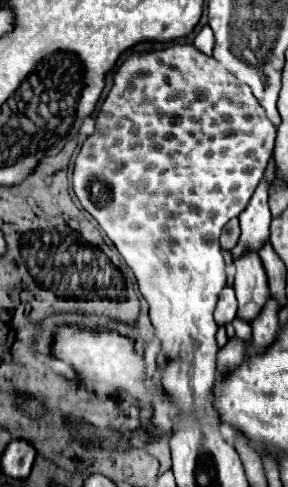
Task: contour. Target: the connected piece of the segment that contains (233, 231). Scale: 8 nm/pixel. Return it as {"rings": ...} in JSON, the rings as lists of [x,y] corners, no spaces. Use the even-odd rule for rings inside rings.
{"rings":[[[231,219],[221,233],[221,249],[231,251],[231,247],[235,247],[235,243],[239,241],[239,221]]]}

